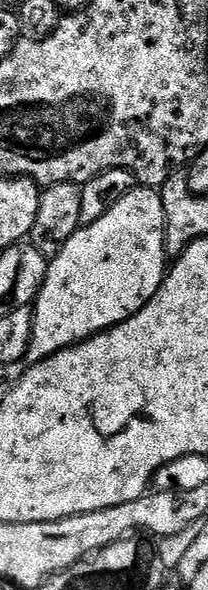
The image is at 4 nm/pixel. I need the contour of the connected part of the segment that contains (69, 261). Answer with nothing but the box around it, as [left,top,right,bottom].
[27,186,167,364]

